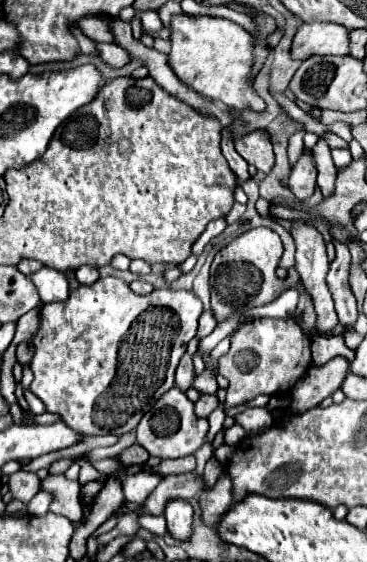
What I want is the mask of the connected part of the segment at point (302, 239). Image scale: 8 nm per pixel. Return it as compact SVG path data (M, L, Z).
M291 221L291 235L293 235L293 241L295 241L295 247L297 247L297 265L295 269L299 271L299 277L301 277L301 283L305 285L305 291L311 295L313 299L313 305L315 305L315 311L317 311L317 333L323 333L327 329L331 329L333 325L337 325L337 313L333 309L333 299L331 299L331 293L327 289L327 283L325 283L325 275L327 275L327 269L329 269L329 259L327 259L327 253L325 253L325 241L323 237L319 235L319 231L309 225L309 223L301 223L301 221Z

